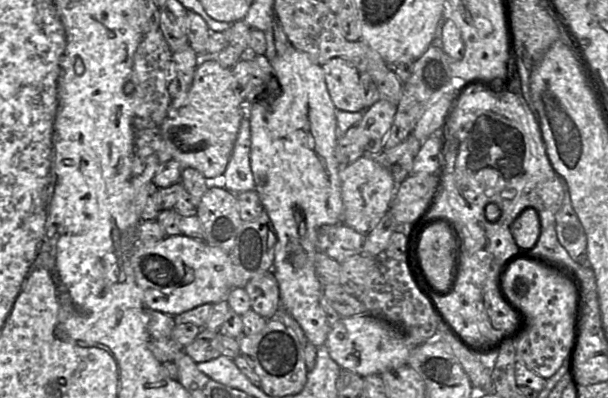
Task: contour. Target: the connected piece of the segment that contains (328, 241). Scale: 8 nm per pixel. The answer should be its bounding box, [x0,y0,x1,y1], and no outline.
[316,223,366,263]

